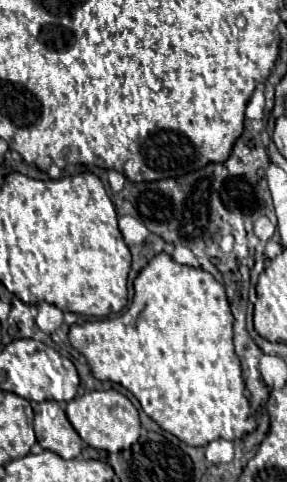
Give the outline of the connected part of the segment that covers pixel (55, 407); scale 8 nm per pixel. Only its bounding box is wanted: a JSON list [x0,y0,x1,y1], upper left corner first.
[33,401,83,459]

